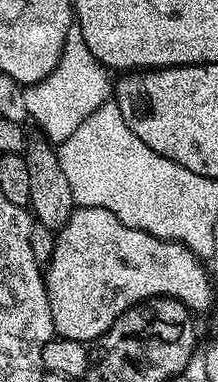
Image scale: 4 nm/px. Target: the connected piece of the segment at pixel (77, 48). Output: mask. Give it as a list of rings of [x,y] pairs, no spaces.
[[[73,23],[69,27],[64,50],[55,70],[37,84],[28,85],[24,89],[28,117],[41,126],[45,132],[44,137],[49,142],[60,144],[69,138],[94,110],[110,101],[113,84],[106,75],[106,69],[88,49],[80,24]]]

